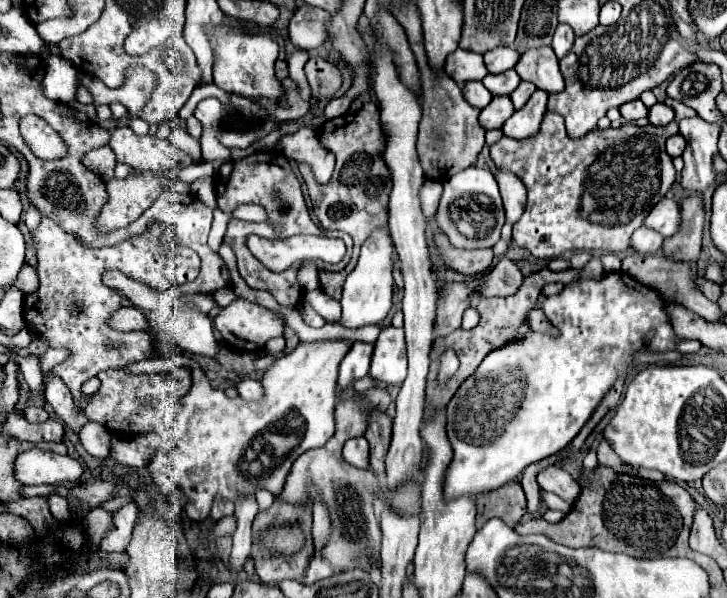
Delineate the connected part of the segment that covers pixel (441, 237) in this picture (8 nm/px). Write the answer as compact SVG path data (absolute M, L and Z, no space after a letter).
M436 233L434 243L436 243L444 263L464 275L480 275L480 273L488 271L488 267L492 265L492 259L494 259L492 249L472 249L472 251L458 249L448 241L448 237L444 233Z

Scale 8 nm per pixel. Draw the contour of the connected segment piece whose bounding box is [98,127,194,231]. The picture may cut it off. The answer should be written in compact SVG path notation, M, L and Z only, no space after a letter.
M118 127L110 135L112 151L116 153L118 163L126 163L128 167L134 169L134 173L126 179L112 178L106 183L106 191L110 195L106 207L102 209L98 217L98 227L100 231L112 231L118 227L126 227L132 221L136 221L158 197L164 189L172 187L172 177L170 175L158 175L158 173L170 173L174 169L192 165L194 162L188 153L176 149L168 139L158 139L154 135L136 135L130 127Z

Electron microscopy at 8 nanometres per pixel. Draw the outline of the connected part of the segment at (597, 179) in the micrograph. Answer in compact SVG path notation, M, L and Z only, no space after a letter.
M670 97L665 99L664 103L676 109L676 121L674 121L672 125L668 125L668 127L654 127L654 125L636 127L634 123L624 123L624 125L618 127L618 129L614 129L614 127L610 127L610 129L598 129L598 127L596 127L596 129L588 131L584 137L572 139L572 137L568 137L568 133L566 133L564 117L558 115L558 113L548 111L548 113L544 115L542 125L540 125L540 129L538 129L536 135L526 137L526 139L502 137L502 139L496 141L494 145L490 145L490 155L492 155L492 159L494 159L494 163L496 163L496 167L502 167L502 169L506 169L506 171L516 173L516 175L522 179L522 183L526 185L526 189L528 189L528 205L526 205L526 209L524 209L520 221L514 223L512 241L516 241L518 247L528 249L528 251L530 251L534 257L538 257L538 259L552 259L552 257L560 257L560 255L566 253L566 251L582 251L582 249L588 249L588 251L612 251L612 253L626 251L626 249L630 247L630 237L632 237L632 233L644 223L644 219L646 219L646 215L650 213L650 209L666 195L666 191L668 191L668 189L672 187L672 183L676 181L676 169L674 169L674 165L672 165L672 157L666 153L666 147L664 147L664 145L666 145L666 139L668 139L672 133L678 133L678 121L680 121L682 117L692 117L692 115L694 115L694 111L692 111L690 107L686 107L684 103L678 103L678 101L670 99Z

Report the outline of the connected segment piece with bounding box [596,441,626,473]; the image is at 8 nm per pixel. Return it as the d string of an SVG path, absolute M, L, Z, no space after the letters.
M602 441L600 443L600 447L598 447L598 465L604 465L604 467L612 467L612 469L616 469L618 473L624 473L626 471L626 465L620 461L620 457L610 449L610 445L606 443L606 441Z

